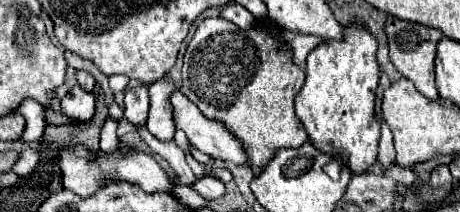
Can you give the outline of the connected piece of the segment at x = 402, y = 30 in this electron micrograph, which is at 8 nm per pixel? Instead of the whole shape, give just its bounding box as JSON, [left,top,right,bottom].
[384,17,442,99]

